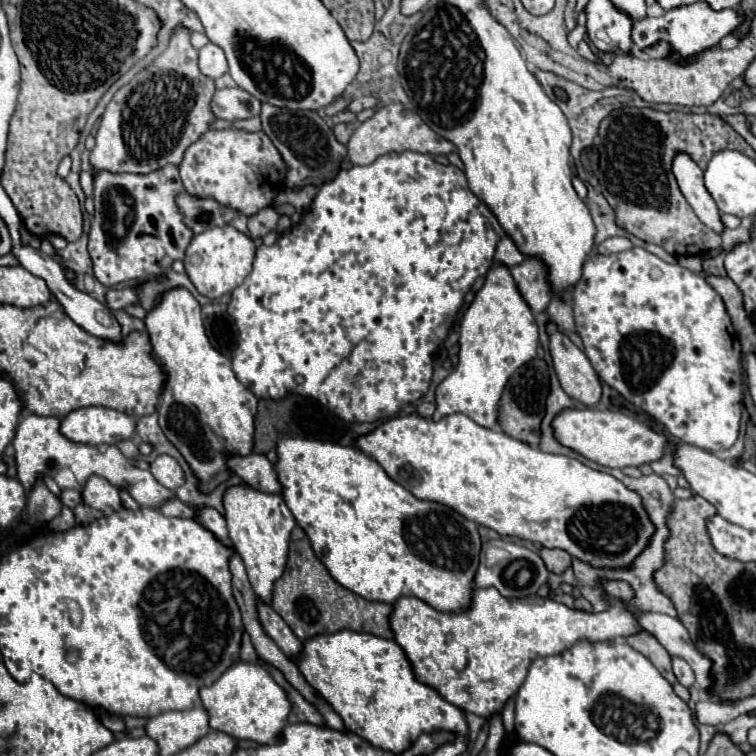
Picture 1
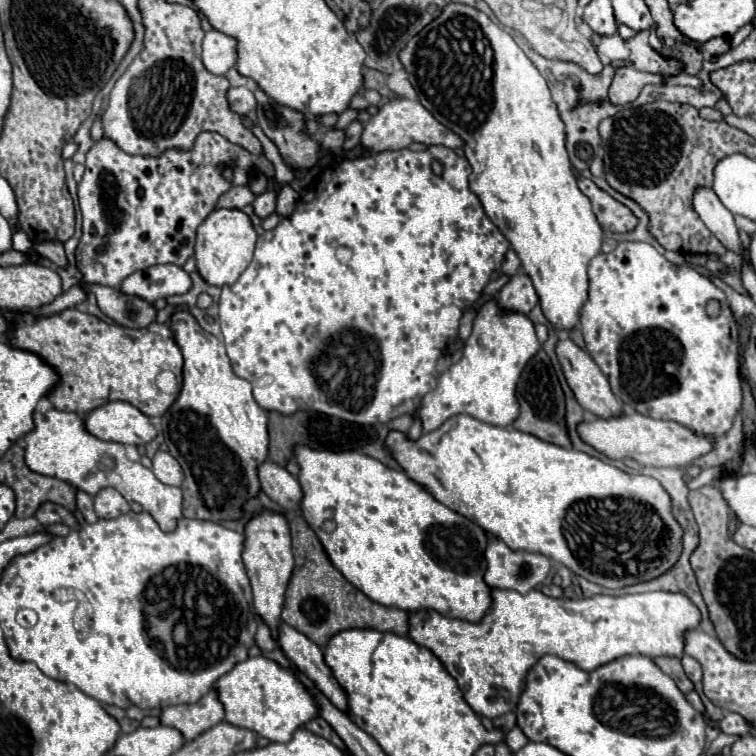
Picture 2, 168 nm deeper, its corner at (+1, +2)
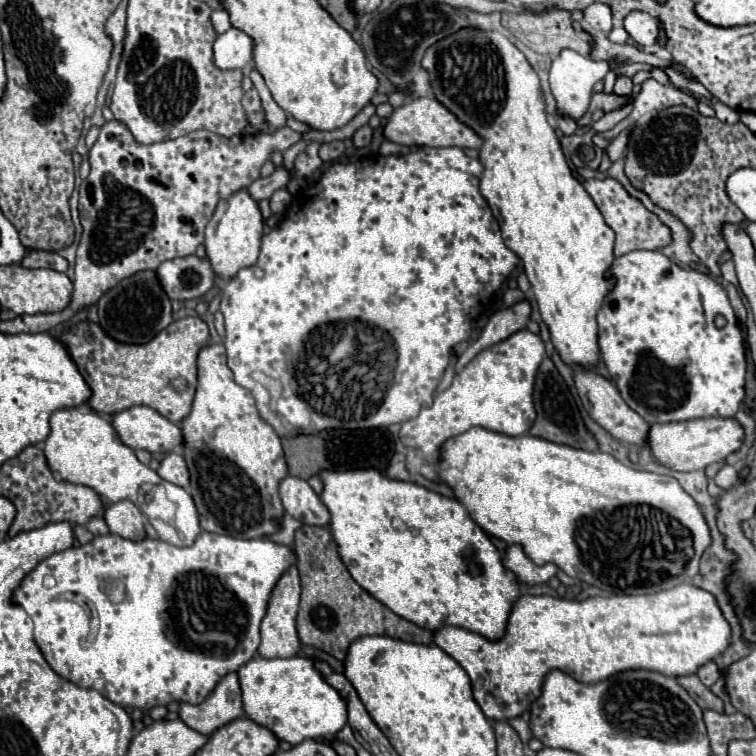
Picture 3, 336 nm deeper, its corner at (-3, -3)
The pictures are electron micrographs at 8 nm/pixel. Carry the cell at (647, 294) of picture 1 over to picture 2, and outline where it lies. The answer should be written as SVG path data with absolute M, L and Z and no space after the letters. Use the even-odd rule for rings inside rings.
M620 242L612 252L594 256L590 266L588 266L588 280L590 280L588 300L582 304L582 310L580 310L580 330L584 334L588 354L598 364L602 374L608 378L610 388L616 394L616 398L620 398L626 406L632 406L634 410L638 410L644 416L678 422L678 424L690 428L698 436L706 436L706 438L724 436L732 428L734 416L738 414L740 404L742 404L742 380L740 380L740 364L738 364L738 326L736 326L736 320L730 312L730 306L726 302L724 292L720 288L716 288L698 270L694 270L690 266L676 266L676 264L668 262L654 246L650 246L646 242ZM712 298L718 300L720 308L722 308L716 318L710 318L706 314L706 302Z

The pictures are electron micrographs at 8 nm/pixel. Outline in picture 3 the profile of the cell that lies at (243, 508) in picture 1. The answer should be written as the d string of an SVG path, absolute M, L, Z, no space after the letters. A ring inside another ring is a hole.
M292 565L290 571L284 573L282 579L278 581L278 585L274 587L270 603L268 603L266 617L262 619L262 627L260 627L262 641L260 641L260 647L258 647L260 657L294 657L294 655L298 655L298 651L302 647L298 633L296 633L298 601L300 601L300 577L298 577L296 565Z

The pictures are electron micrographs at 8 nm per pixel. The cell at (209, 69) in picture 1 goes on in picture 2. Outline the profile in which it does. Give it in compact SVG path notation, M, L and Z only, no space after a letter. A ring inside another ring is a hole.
M210 30L202 42L202 64L212 74L226 74L236 64L236 40L220 34L218 30Z

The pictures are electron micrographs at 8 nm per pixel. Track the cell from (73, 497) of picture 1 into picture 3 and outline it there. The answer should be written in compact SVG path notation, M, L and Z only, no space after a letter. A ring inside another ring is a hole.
M100 517L100 519L90 519L90 523L86 525L86 529L88 529L94 537L98 537L98 535L108 535L108 533L110 533L102 517Z

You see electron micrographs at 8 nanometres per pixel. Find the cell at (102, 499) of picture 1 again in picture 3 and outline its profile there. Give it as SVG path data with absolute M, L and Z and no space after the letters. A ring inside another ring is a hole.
M130 501L110 503L104 513L104 521L110 529L110 533L120 535L130 541L140 541L146 537L144 531L144 515L138 511L138 507Z

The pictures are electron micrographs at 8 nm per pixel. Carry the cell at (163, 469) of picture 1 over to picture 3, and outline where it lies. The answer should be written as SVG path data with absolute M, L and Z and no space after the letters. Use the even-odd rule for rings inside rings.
M168 453L168 455L160 461L158 475L160 475L164 481L176 483L176 485L180 485L180 487L188 487L188 483L190 483L188 467L186 467L186 461L184 461L184 457L182 457L180 453Z

